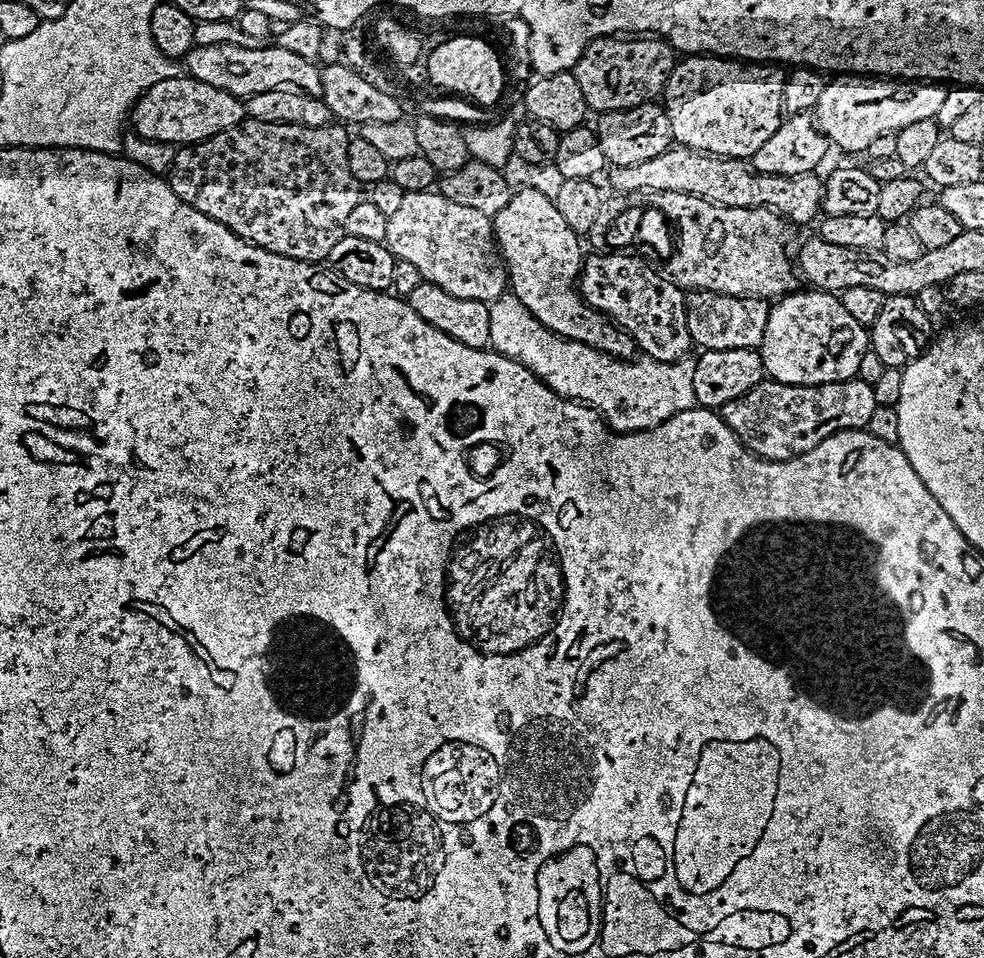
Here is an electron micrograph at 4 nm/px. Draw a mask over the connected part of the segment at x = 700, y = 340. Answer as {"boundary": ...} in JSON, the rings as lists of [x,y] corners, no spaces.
{"boundary":[[[689,291],[686,297],[686,324],[689,326],[692,343],[697,349],[706,352],[759,349],[762,334],[766,334],[769,301],[758,300],[753,296],[730,296],[717,292]]]}

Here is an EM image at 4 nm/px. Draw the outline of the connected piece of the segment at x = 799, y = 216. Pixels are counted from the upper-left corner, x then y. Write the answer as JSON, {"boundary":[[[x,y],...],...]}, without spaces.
{"boundary":[[[673,146],[658,154],[658,158],[650,158],[650,162],[638,162],[638,166],[622,166],[612,168],[613,193],[628,194],[624,192],[677,192],[690,194],[694,198],[702,198],[706,202],[714,202],[718,206],[727,208],[770,208],[779,212],[785,221],[796,224],[808,224],[821,215],[824,202],[824,185],[821,177],[816,174],[806,176],[763,176],[752,171],[744,160],[734,160],[730,156],[710,156],[704,152],[695,152],[692,148]]]}

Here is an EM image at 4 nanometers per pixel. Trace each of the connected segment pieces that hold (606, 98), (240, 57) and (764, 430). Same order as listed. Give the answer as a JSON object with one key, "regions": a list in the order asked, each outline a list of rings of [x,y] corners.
{"regions":[[[[605,38],[589,44],[574,69],[578,86],[582,86],[582,98],[586,98],[593,113],[613,112],[633,108],[655,101],[661,95],[674,67],[674,50],[667,41],[659,38]]],[[[204,44],[192,47],[182,64],[187,75],[198,82],[206,82],[206,86],[214,86],[218,90],[226,90],[230,94],[247,98],[254,94],[262,94],[262,90],[278,90],[290,88],[304,92],[307,96],[322,97],[321,69],[291,50],[277,46],[249,46],[244,44]]],[[[765,378],[756,387],[750,389],[745,396],[732,404],[725,404],[722,409],[724,420],[730,430],[740,439],[741,444],[762,460],[783,462],[793,460],[795,456],[814,450],[826,438],[835,432],[867,429],[870,414],[874,414],[874,390],[872,385],[862,382],[859,378],[843,380],[841,384],[818,384],[815,386],[797,386],[780,384],[777,380]]]]}

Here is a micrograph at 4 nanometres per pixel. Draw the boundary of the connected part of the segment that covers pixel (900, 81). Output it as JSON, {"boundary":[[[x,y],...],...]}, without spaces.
{"boundary":[[[836,78],[825,83],[822,98],[818,98],[814,109],[814,123],[817,130],[828,139],[829,145],[841,148],[844,152],[864,154],[870,142],[877,141],[883,135],[902,131],[910,122],[935,120],[942,102],[946,102],[948,88],[940,82],[909,82],[904,78],[872,78],[867,84],[864,78]]]}

